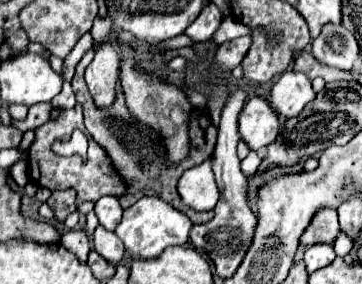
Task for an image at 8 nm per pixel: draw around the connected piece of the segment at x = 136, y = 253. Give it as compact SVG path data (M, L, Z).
M142 197L132 207L124 209L122 221L114 233L122 239L126 251L132 257L154 259L170 245L184 245L188 241L190 227L192 227L192 221L184 213L180 213L172 205L168 205L166 201L162 201L158 197Z

